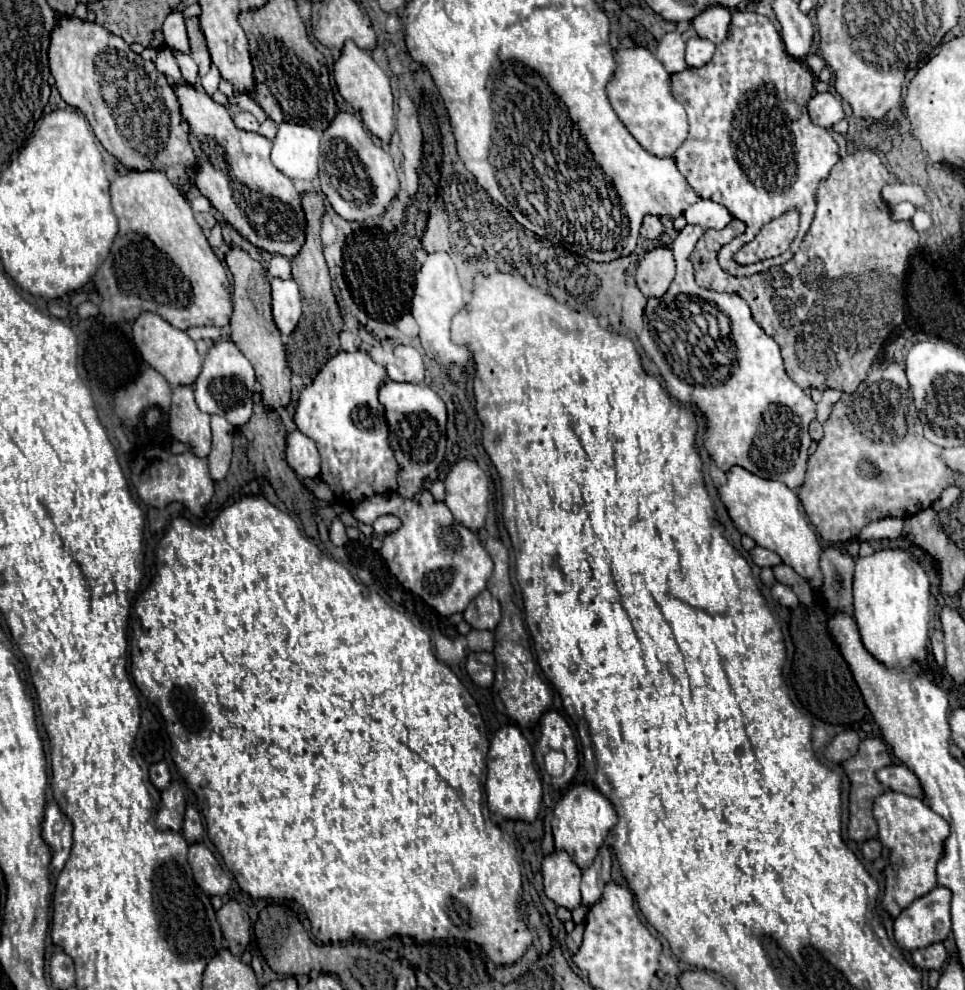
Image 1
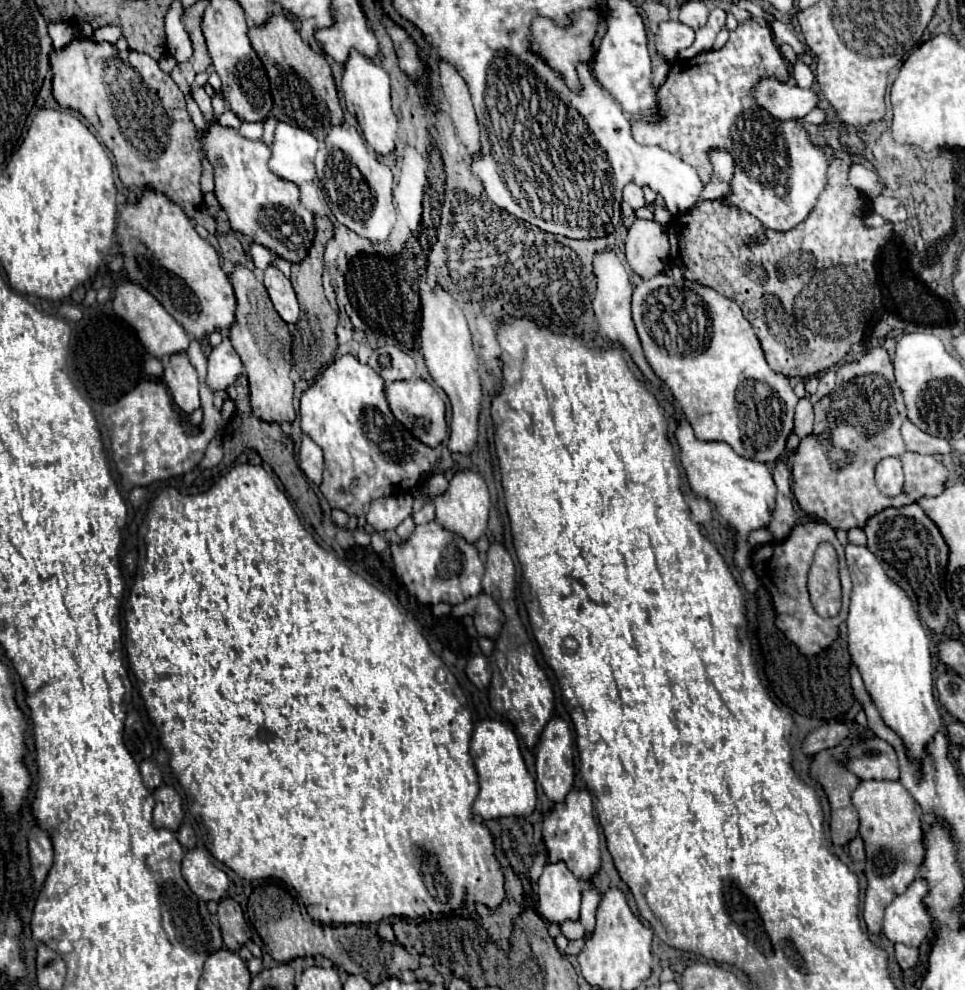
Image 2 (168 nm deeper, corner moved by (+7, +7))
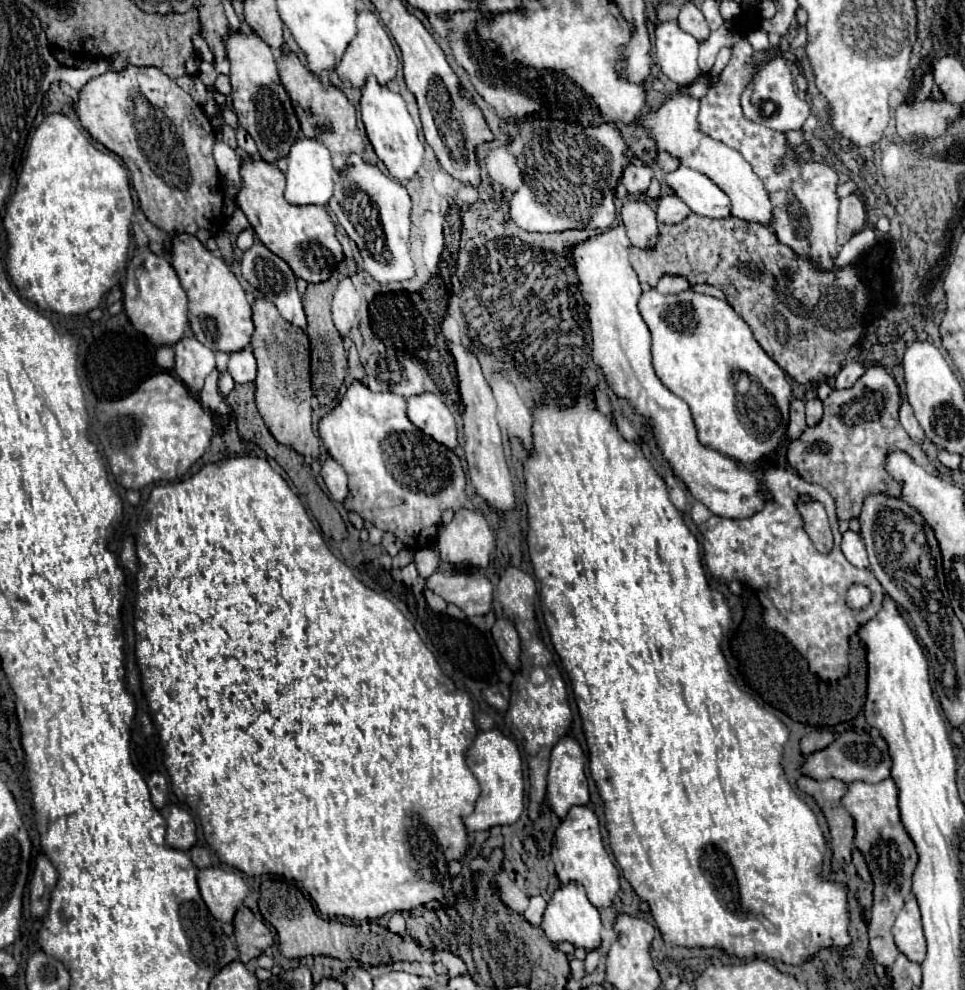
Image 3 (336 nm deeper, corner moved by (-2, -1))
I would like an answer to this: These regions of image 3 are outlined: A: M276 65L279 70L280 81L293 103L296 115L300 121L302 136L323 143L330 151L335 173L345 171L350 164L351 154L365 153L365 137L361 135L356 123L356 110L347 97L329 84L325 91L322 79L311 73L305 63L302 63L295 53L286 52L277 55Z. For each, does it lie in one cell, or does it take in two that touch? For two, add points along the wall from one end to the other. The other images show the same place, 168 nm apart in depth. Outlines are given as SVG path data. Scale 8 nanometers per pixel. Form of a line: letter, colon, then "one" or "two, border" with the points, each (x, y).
A: one

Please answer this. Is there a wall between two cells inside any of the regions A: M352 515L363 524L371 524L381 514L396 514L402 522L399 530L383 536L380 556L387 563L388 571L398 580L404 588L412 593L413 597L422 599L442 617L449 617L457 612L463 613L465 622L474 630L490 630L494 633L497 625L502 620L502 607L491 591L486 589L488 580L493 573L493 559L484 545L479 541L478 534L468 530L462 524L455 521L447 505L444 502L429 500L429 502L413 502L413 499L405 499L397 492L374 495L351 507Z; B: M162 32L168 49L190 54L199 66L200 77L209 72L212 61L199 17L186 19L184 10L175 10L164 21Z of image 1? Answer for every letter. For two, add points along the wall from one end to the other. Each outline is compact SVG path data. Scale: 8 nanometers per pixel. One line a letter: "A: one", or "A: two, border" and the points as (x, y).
A: two, border (485, 589), (466, 606), (463, 613)
B: two, border (186, 19), (185, 29), (190, 53)

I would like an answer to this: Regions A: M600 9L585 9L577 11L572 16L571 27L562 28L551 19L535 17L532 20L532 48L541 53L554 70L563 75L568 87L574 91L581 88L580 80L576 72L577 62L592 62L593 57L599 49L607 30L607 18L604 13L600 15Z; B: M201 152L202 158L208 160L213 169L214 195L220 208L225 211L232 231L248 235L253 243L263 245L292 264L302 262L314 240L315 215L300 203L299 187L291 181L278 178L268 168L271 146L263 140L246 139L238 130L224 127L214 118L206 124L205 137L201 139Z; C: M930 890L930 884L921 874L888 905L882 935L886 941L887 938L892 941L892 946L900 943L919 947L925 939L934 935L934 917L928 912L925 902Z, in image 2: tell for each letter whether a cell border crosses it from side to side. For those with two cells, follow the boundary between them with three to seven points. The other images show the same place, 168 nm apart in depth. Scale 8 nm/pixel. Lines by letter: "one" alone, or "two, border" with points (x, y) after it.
A: one
B: one
C: one

